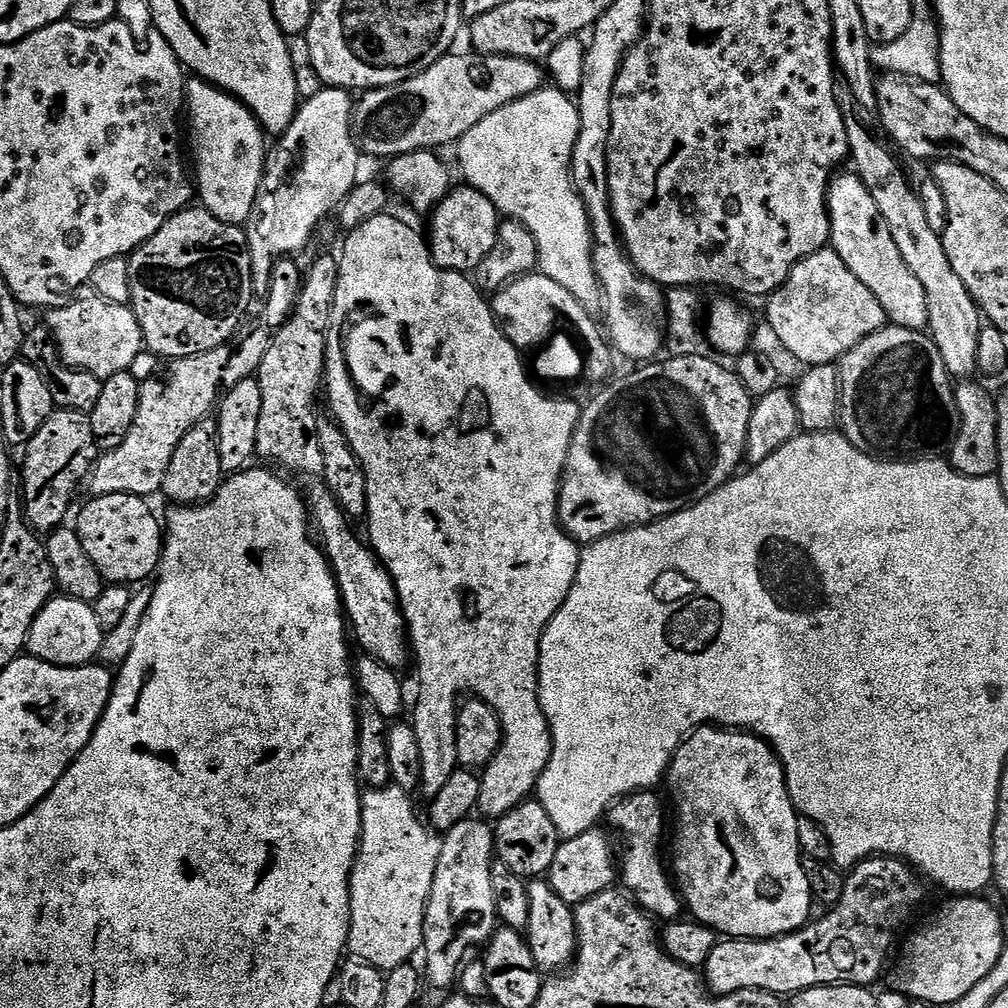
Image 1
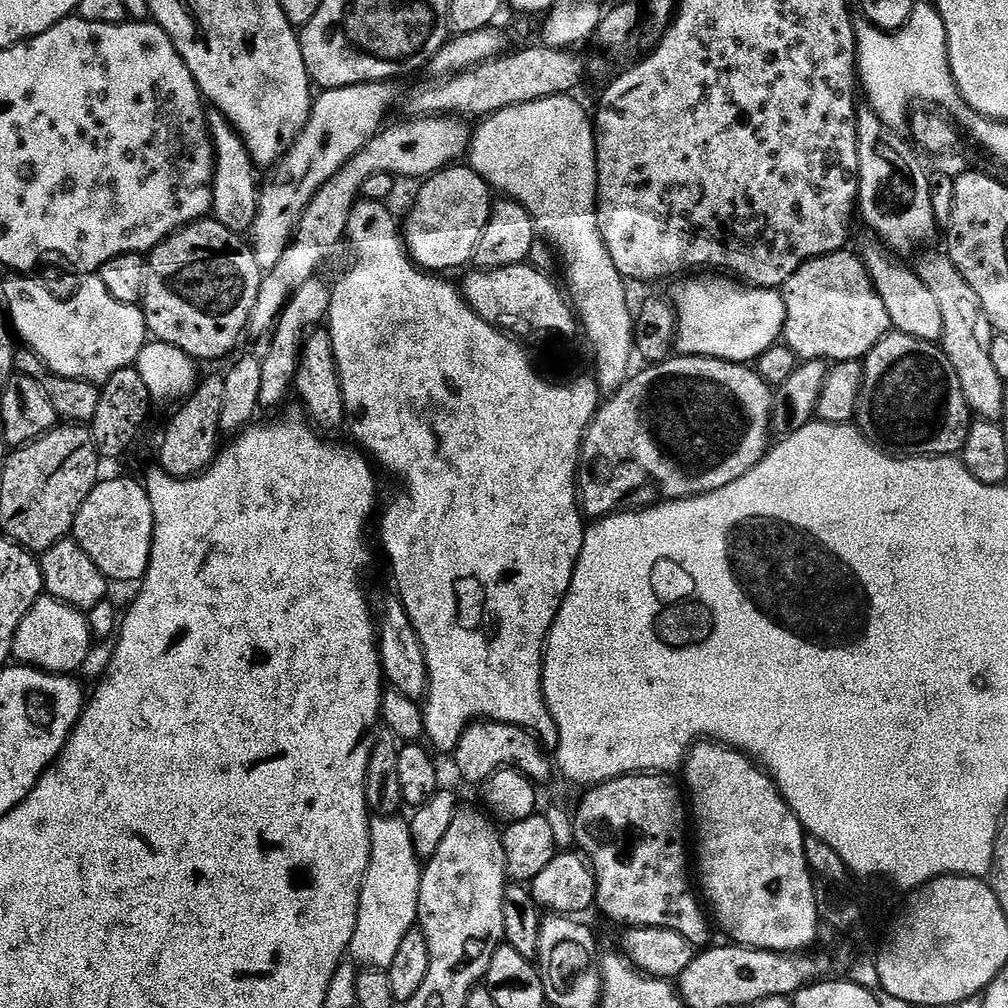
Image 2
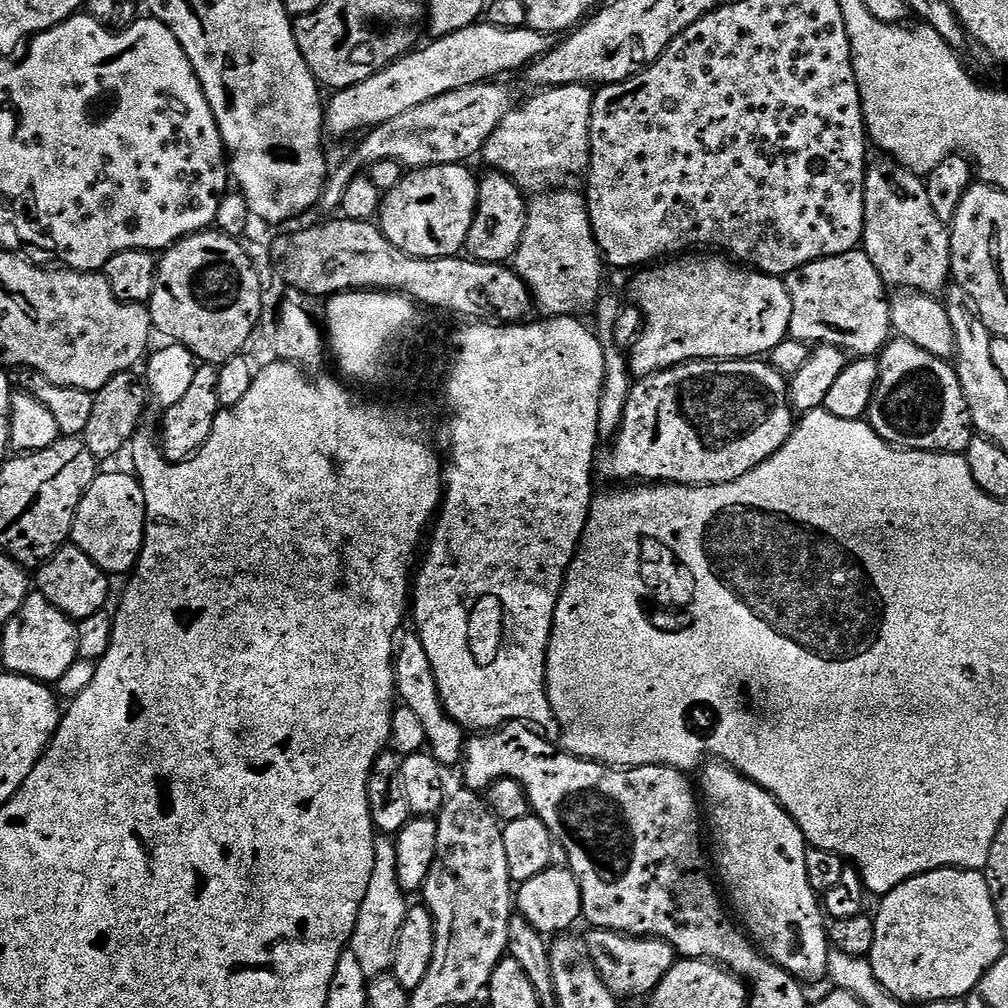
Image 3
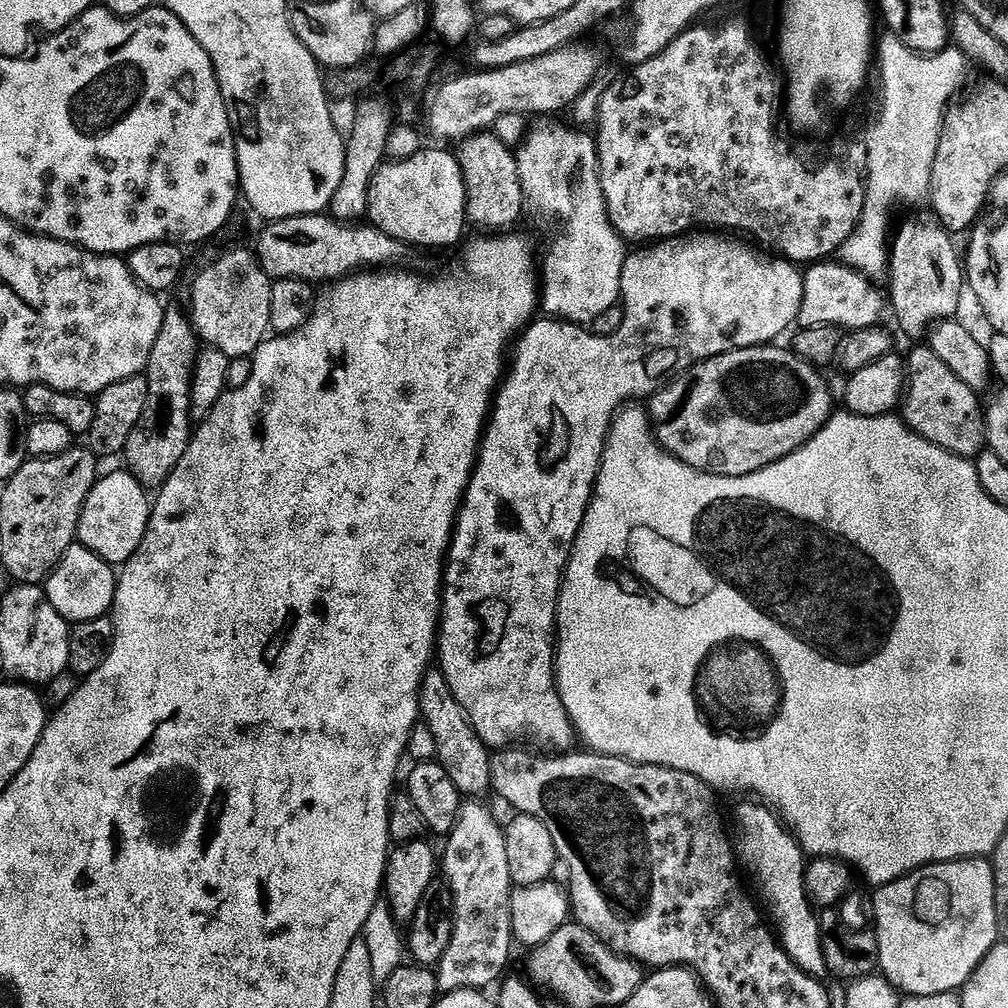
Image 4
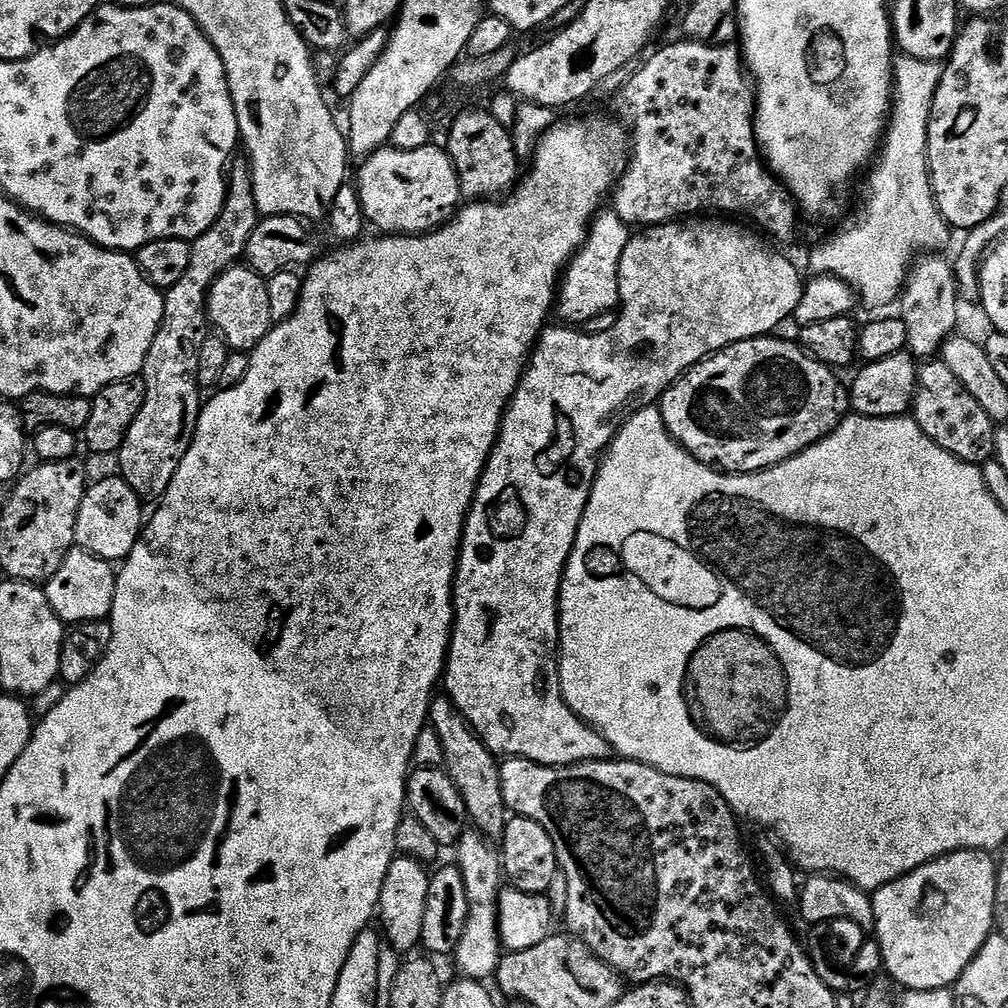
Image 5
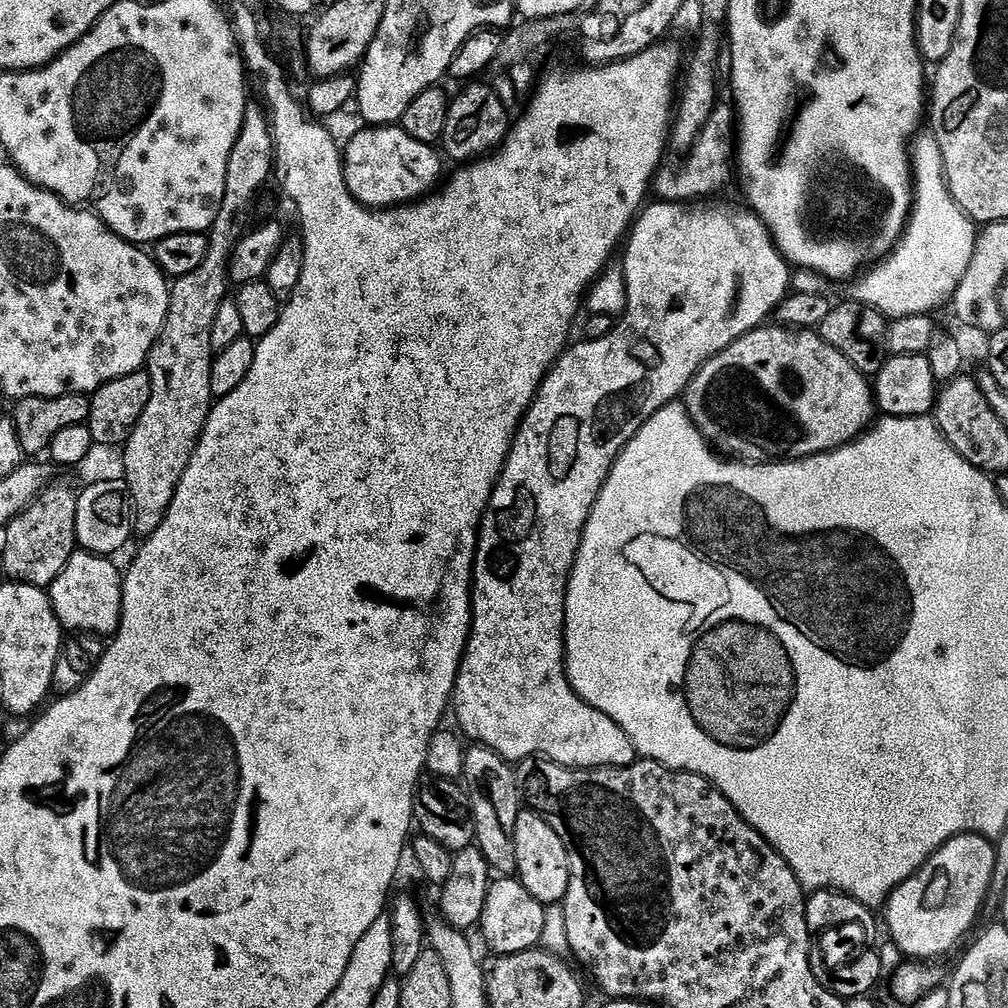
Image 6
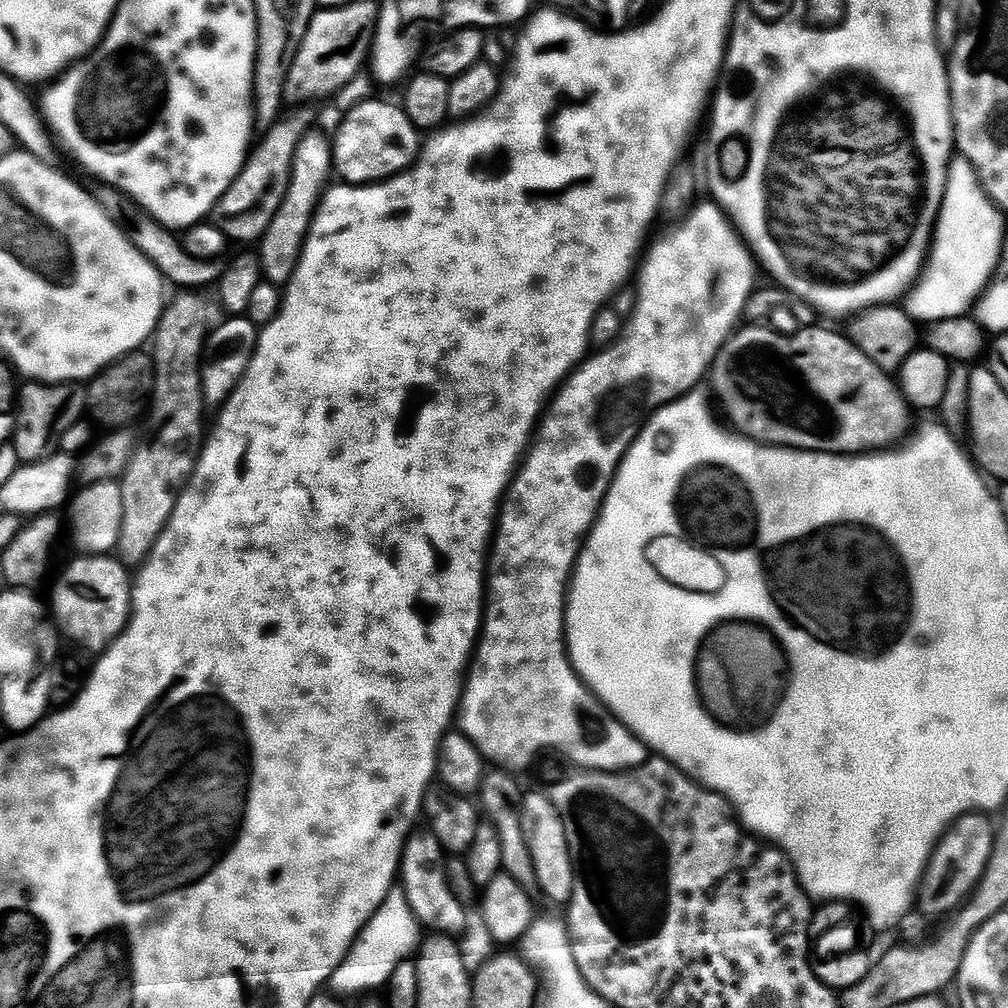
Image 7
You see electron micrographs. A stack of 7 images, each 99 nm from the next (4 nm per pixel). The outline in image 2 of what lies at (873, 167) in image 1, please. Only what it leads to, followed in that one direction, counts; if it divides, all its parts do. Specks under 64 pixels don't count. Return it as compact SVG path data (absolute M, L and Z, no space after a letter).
M925 251L914 271L922 278L922 282L938 298L938 311L942 313L942 351L948 357L948 365L952 368L953 376L958 378L962 394L968 407L981 420L1003 421L1004 388L1006 381L998 378L998 370L994 370L990 362L990 342L994 335L992 323L980 308L974 290L962 278L962 274L952 265L952 259L943 251Z

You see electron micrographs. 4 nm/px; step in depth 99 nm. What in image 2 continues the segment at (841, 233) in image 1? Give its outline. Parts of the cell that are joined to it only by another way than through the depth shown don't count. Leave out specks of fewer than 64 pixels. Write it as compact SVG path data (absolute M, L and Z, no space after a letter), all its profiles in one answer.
M871 242L862 251L864 266L868 277L876 287L878 298L882 298L882 306L886 306L886 314L890 314L893 329L904 332L919 340L939 341L943 337L942 313L938 311L938 298L930 294L930 290L917 276L911 267L903 268L900 264L892 264L893 253L889 252L883 244Z

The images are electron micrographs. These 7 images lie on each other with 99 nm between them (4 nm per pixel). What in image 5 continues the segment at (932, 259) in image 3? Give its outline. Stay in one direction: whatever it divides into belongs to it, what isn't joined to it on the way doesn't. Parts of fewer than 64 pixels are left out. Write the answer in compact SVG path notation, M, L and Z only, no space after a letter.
M940 254L925 255L921 259L924 261L921 264L919 261L911 269L898 301L899 319L903 320L908 330L907 351L917 358L939 357L940 349L957 331L956 323L960 320L962 297L958 276L953 265L951 268L942 257Z

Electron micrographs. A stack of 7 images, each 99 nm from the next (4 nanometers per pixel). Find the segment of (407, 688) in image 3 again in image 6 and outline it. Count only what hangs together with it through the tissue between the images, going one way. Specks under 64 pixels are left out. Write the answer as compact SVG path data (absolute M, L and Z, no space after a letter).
M472 746L464 754L462 784L472 807L476 831L475 847L480 849L493 873L515 873L516 851L511 833L518 822L518 814L522 811L522 788L518 783L517 769L494 750Z

